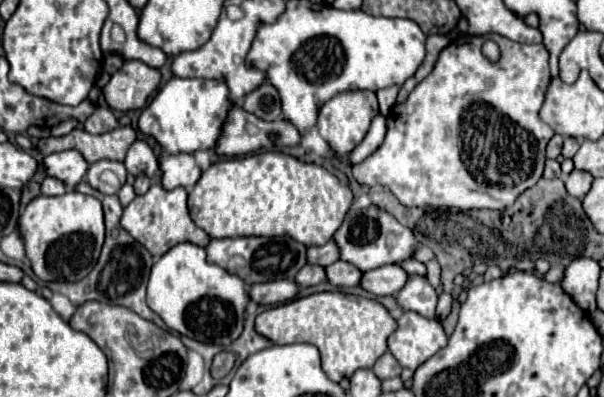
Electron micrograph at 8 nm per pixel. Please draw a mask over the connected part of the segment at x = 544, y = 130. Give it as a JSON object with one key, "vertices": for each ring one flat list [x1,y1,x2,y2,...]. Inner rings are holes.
{"vertices":[[488,33,488,35,464,35,464,43,462,41,454,41,450,43,438,57,434,69,430,71,430,75,418,83,414,87,414,91,408,95,408,99,400,105,394,105,390,109,390,115,386,117,388,121,388,133,384,143,360,165,352,167,352,173,356,177,358,183,362,185,384,185,388,187,396,199,406,205,406,207,456,207,456,209,506,209,510,207,516,197,520,193,524,193,526,189,530,189,532,185,538,183,538,179,542,177,544,171,544,161,546,161,546,145,548,141,554,137,554,129,550,125,546,125,544,121,540,121,538,111,544,103,544,93,550,81,550,69,548,69,548,49,540,43,540,45,530,45,530,43,516,43,510,41,506,37,500,37,496,33],[484,41,496,41,500,47,500,59,496,63,492,63,488,57,484,57,482,53,482,45]]}

